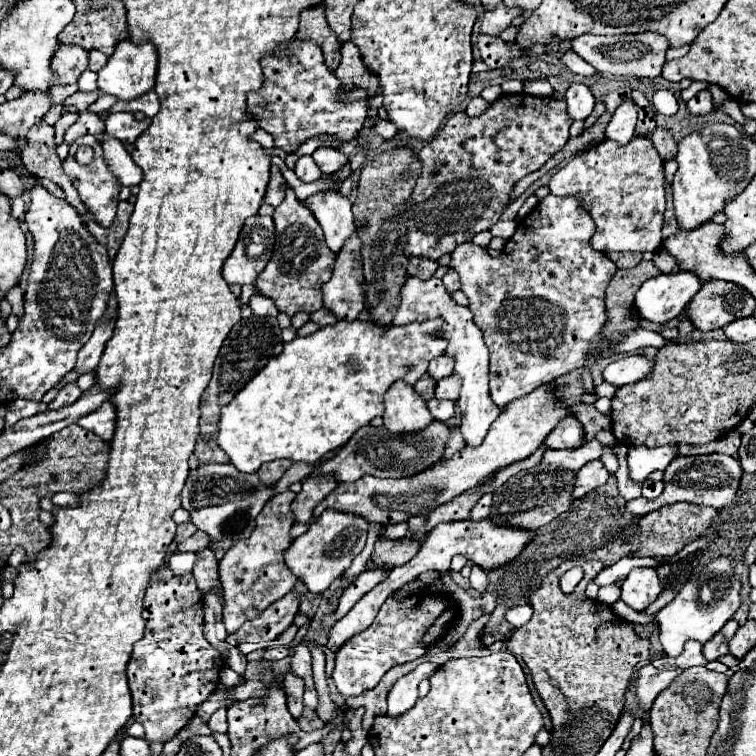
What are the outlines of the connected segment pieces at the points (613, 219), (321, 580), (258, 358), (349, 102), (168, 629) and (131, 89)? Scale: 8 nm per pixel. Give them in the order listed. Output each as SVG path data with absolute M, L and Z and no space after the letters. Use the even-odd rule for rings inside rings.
M633 137L627 145L601 141L573 155L549 181L555 195L573 195L591 213L595 235L591 247L611 251L657 251L661 247L661 225L665 211L663 159L645 137Z
M325 511L317 521L313 521L301 537L297 537L291 547L283 553L285 563L293 575L297 575L311 593L323 593L343 571L351 565L353 557L363 549L367 539L369 523L363 517L355 517L341 511Z
M251 315L247 319L241 319L229 331L229 335L223 341L223 347L215 359L213 377L203 393L203 399L201 399L201 419L199 419L201 433L199 433L197 447L195 447L195 457L199 459L199 463L229 463L229 457L225 457L225 451L221 451L217 445L217 425L219 425L221 407L225 407L229 401L233 401L237 391L241 387L245 387L249 383L249 379L253 379L253 375L259 373L259 369L269 363L271 357L281 353L281 349L283 349L281 327L275 317Z
M289 41L285 47L265 57L261 65L265 81L259 91L247 95L247 109L257 119L259 127L273 135L275 147L293 153L313 135L327 133L337 139L351 139L363 127L367 117L367 93L355 91L351 97L341 99L341 83L335 73L329 73L325 67L317 43Z
M165 565L151 575L147 593L143 599L143 619L145 635L133 645L133 653L127 665L129 689L133 695L133 719L145 727L145 739L153 741L171 741L193 717L195 707L203 703L219 685L219 669L223 659L203 637L203 593L197 589L197 583L191 573L175 577Z
M123 39L117 45L115 53L109 57L107 65L97 73L99 75L97 85L99 85L101 93L113 95L119 101L131 101L153 89L155 71L157 71L157 51L153 49L153 45L149 45L149 43L135 45L129 39Z

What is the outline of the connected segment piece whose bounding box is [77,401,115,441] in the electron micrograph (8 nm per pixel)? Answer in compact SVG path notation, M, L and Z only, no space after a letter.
M105 401L97 411L87 413L85 417L81 417L81 421L77 421L77 425L81 425L87 431L97 433L103 441L111 441L113 429L115 429L115 409L113 409L113 403Z

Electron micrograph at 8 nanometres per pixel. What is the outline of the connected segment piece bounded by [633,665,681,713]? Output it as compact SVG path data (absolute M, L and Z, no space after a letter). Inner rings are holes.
M653 665L651 667L641 667L635 673L633 687L635 687L635 697L639 699L639 707L643 713L649 713L653 707L653 701L657 695L681 673L681 669L671 669L671 671L657 671Z

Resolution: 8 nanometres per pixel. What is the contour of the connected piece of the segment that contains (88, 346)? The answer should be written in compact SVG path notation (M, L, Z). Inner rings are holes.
M115 313L113 315L105 315L107 321L103 325L97 325L91 339L79 349L77 353L77 365L75 365L75 371L79 375L83 373L89 373L97 367L99 359L101 359L101 353L103 353L103 347L107 343L107 339L111 337L113 333L113 323L115 323Z

